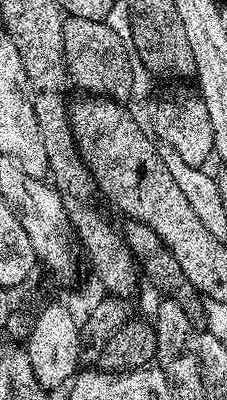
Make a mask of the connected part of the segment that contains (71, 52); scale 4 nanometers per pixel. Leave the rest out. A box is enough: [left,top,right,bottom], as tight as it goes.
[63,18,133,102]

